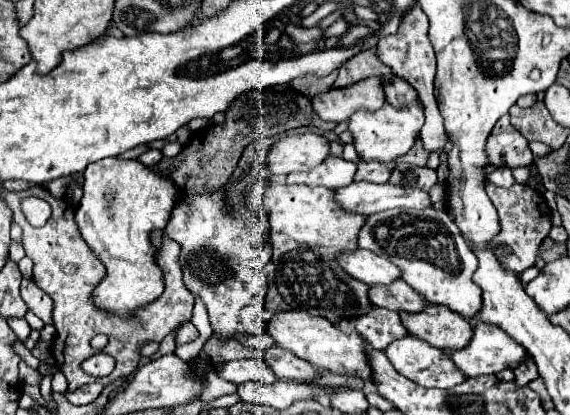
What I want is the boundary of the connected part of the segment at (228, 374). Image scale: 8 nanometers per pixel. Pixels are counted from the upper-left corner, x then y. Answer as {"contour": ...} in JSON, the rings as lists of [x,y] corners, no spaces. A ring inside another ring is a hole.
{"contour":[[[241,359],[241,361],[227,361],[217,369],[217,375],[225,381],[231,381],[235,385],[245,381],[261,381],[261,383],[273,383],[277,379],[273,371],[263,363],[263,359]]]}

